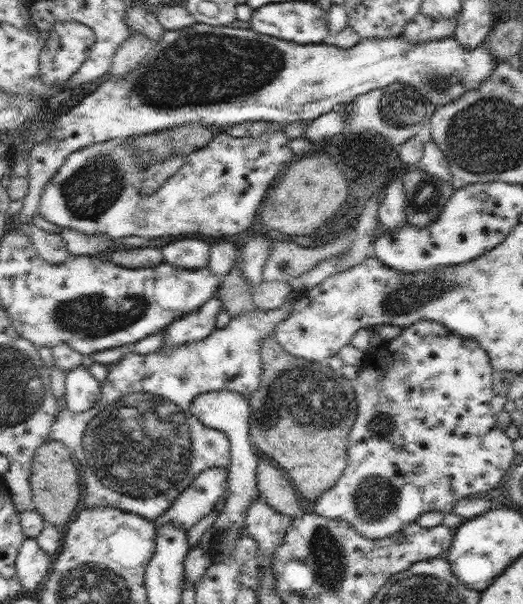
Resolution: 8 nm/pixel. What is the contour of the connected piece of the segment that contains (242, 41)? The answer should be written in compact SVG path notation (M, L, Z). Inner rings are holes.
M195 23L184 29L165 30L161 40L152 47L146 59L121 79L110 78L91 95L78 101L69 112L59 114L55 121L47 122L49 134L35 144L29 153L29 172L26 175L29 192L22 199L23 207L17 214L16 225L26 228L32 217L39 214L39 199L51 177L63 166L66 158L78 149L113 138L130 138L155 131L199 122L207 127L225 128L243 121L279 123L281 127L297 121L307 123L319 115L355 102L361 95L388 87L393 83L405 84L418 90L433 105L442 107L458 101L465 93L475 91L489 80L498 64L490 51L488 41L474 49L460 45L456 37L429 40L427 43L410 43L405 37L361 40L350 49L340 49L334 44L308 44L284 41L262 35L251 29L229 26L211 26Z

